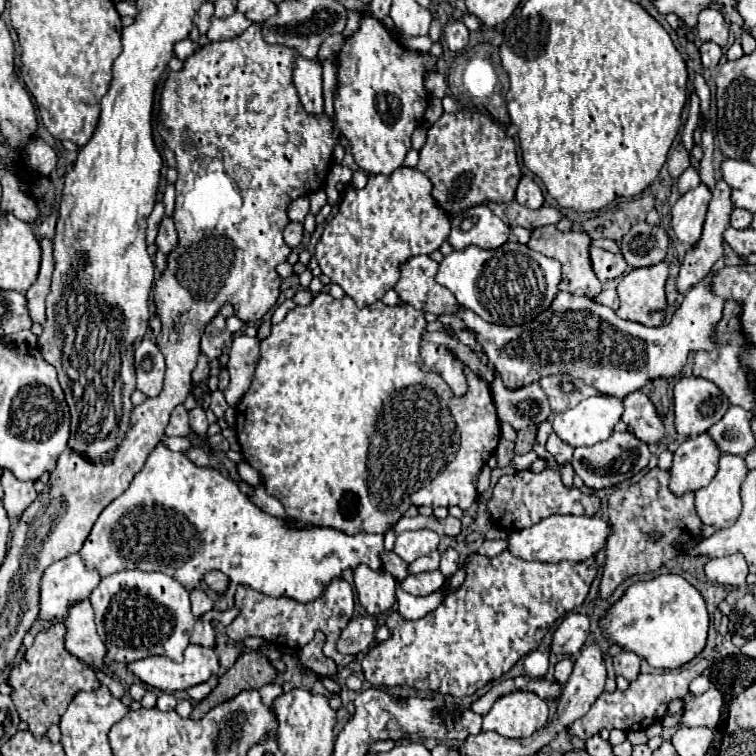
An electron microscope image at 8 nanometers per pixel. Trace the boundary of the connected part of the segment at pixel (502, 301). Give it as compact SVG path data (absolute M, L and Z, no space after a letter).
M514 241L492 251L470 245L442 259L436 281L450 289L462 307L474 311L484 321L512 327L532 321L550 307L560 283L560 263Z

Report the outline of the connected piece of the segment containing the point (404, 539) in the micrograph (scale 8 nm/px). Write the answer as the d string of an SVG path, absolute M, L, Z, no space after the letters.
M404 531L398 535L394 551L408 563L438 549L440 537L434 531Z

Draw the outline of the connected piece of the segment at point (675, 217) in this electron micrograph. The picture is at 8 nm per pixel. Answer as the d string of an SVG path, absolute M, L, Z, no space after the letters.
M700 183L696 189L680 195L680 199L672 205L672 227L682 243L694 245L700 239L710 197L710 189Z

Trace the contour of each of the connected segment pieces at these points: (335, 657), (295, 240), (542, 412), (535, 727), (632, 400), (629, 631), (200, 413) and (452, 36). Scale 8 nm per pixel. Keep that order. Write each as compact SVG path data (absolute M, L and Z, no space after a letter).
M336 579L326 587L324 595L316 603L302 605L292 599L268 599L266 595L260 595L258 591L252 591L248 587L238 587L236 595L234 595L234 603L240 609L240 613L226 627L226 635L236 643L242 643L248 637L262 637L272 645L278 643L278 645L290 647L294 651L300 651L308 641L312 641L314 633L320 629L326 635L324 655L330 657L336 665L344 667L352 659L346 655L340 655L334 649L334 645L336 645L336 639L340 637L340 631L346 627L350 614L353 614L355 596L352 590L352 587L344 579Z
M290 223L290 225L284 229L284 241L286 241L290 247L298 247L298 245L302 243L302 233L304 233L302 223Z
M496 375L492 395L498 407L498 417L510 423L516 431L528 427L530 423L540 425L552 415L548 397L544 395L544 389L538 383L530 383L520 391L508 391Z
M514 691L500 697L488 715L482 731L496 731L508 739L530 737L544 729L548 721L548 703L530 691Z
M634 391L624 397L624 413L622 421L628 425L628 431L644 441L646 445L656 445L664 439L664 423L658 415L654 403L642 391Z
M660 575L652 581L630 585L602 625L610 641L646 659L652 667L678 669L690 663L706 647L710 617L696 587L680 575Z
M196 407L190 411L190 427L192 427L192 433L196 437L204 437L206 431L208 431L208 421L206 421L206 413L202 407Z
M450 21L444 27L444 41L450 51L462 51L468 45L468 29L462 21Z

